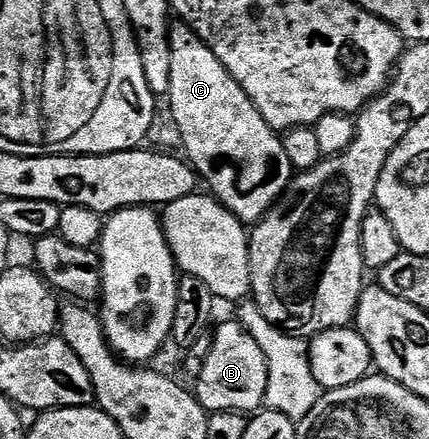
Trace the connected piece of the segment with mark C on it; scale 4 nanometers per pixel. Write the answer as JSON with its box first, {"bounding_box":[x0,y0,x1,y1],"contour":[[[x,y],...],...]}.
{"bounding_box":[169,21,293,224],"contour":[[[176,21],[171,27],[169,52],[171,53],[169,68],[171,118],[179,129],[179,138],[183,141],[182,153],[186,161],[195,167],[195,173],[205,186],[207,182],[206,189],[226,210],[233,212],[233,216],[237,216],[240,222],[244,224],[259,222],[287,193],[293,182],[293,169],[289,155],[283,147],[284,139],[267,123],[265,116],[257,112],[253,100],[245,96],[245,88],[241,88],[241,84],[233,80],[225,64],[217,60],[217,56],[197,37],[193,28]]]}

